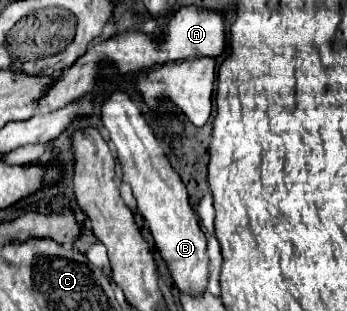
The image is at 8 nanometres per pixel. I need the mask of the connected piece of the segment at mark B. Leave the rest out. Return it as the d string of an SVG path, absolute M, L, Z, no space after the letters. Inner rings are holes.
M113 88L113 96L103 102L103 126L109 134L111 144L117 150L117 158L123 170L123 182L131 186L133 196L137 200L137 208L143 214L147 226L151 228L157 250L167 264L175 286L191 294L205 292L209 282L207 238L199 226L197 214L189 204L187 188L181 182L179 174L171 168L141 110L119 88Z

